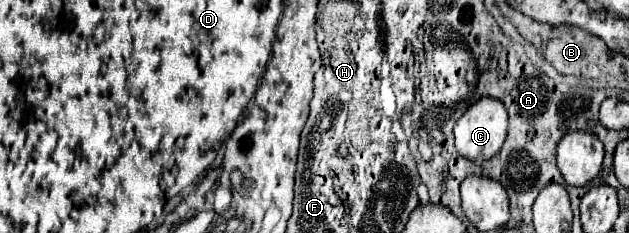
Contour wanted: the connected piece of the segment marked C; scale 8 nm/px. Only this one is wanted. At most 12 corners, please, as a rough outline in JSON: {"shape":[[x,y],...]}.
{"shape":[[480,97],[454,125],[456,149],[486,161],[502,149],[508,111]]}

